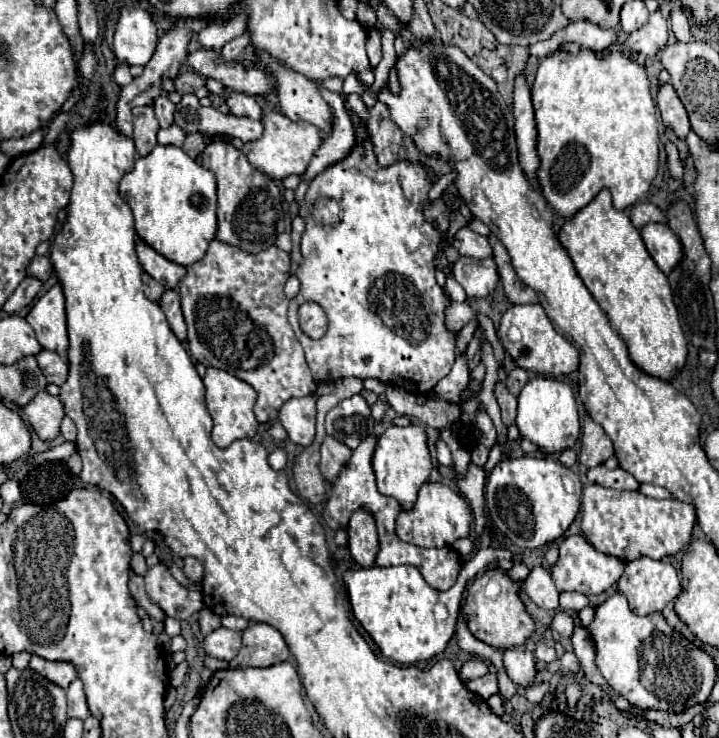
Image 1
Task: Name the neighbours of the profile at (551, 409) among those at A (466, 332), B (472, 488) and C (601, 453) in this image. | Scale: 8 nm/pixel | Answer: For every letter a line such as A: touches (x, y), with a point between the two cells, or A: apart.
A: apart
B: apart
C: touches (580, 430)

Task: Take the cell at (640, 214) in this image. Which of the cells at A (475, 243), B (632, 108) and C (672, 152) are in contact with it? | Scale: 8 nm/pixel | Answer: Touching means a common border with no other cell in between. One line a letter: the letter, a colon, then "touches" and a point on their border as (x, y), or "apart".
A: apart
B: touches (634, 204)
C: apart

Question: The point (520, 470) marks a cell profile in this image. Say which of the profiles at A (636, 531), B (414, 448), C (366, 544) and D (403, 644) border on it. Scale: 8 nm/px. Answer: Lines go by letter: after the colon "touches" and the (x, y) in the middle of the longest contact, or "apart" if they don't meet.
A: touches (580, 498)
B: apart
C: apart
D: touches (510, 546)

